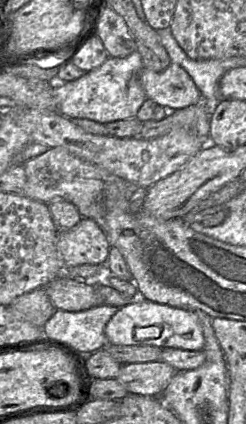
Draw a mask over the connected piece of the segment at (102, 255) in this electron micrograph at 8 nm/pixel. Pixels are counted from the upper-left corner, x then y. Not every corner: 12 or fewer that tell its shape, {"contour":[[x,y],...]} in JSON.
{"contour":[[82,217],[59,231],[65,269],[105,265],[110,242],[102,227]]}

